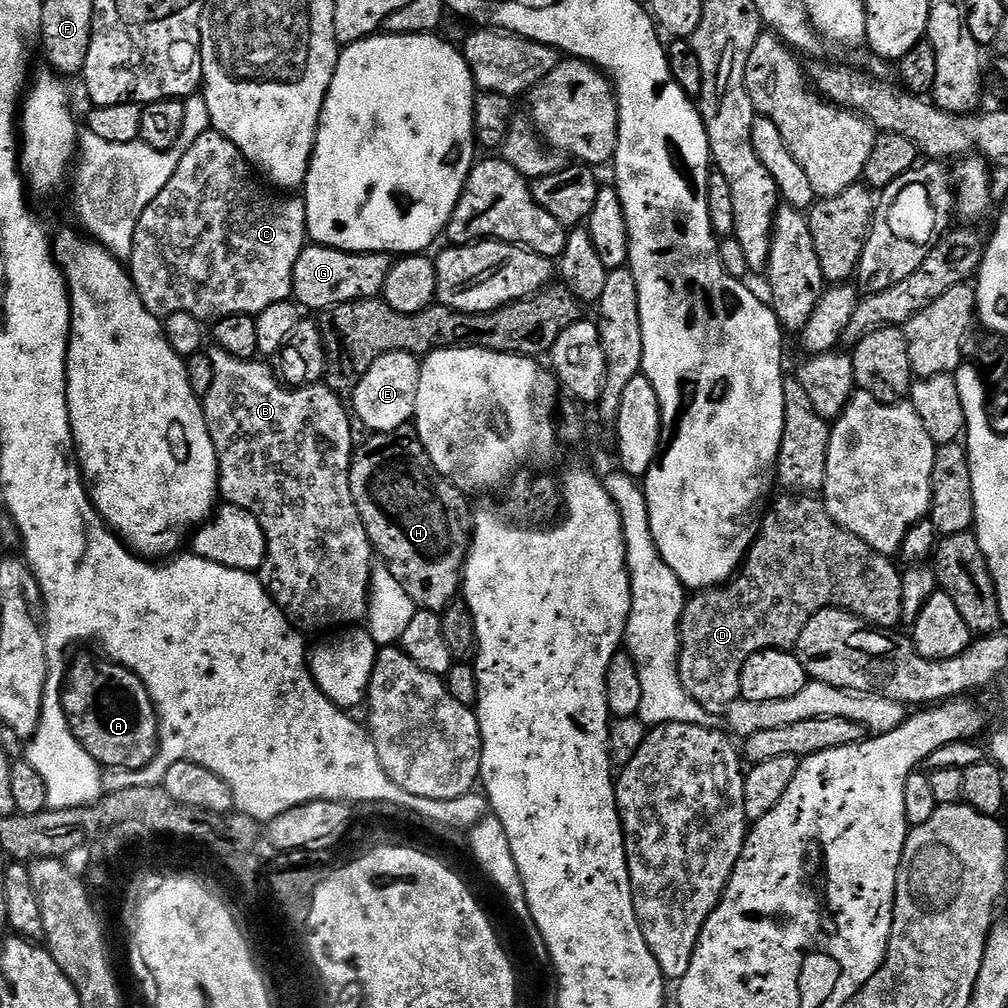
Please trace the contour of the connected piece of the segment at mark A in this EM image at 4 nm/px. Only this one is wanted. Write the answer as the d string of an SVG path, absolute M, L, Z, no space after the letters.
M84 656L81 660L74 661L73 664L71 661L70 667L67 669L66 683L62 688L62 699L68 725L74 738L78 738L80 745L96 759L97 764L108 770L138 771L156 757L156 749L160 746L160 722L156 703L135 672L107 658L99 659Z

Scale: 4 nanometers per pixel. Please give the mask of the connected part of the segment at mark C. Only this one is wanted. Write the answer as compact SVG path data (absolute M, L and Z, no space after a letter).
M210 130L206 134L202 134L198 138L198 142L194 142L194 146L184 149L184 157L182 162L178 162L178 170L174 170L174 178L170 178L170 182L166 182L163 190L144 207L144 212L138 218L136 233L133 236L130 275L133 284L136 285L136 292L142 298L142 302L147 306L149 312L161 318L175 312L189 312L205 322L215 322L224 316L233 316L234 314L257 317L262 310L266 310L266 306L274 306L274 302L282 302L293 295L294 266L304 253L308 230L304 201L300 198L268 200L263 186L255 184L248 177L248 172L250 173L248 160L238 150L238 146L234 146L234 142L227 140L221 132Z

